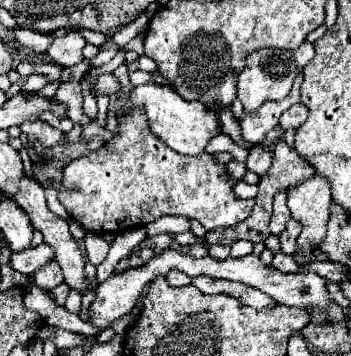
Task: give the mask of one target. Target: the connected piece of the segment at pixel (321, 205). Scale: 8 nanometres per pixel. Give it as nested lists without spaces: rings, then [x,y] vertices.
[[[319,174],[291,188],[287,206],[291,210],[291,216],[303,224],[297,246],[317,244],[325,238],[329,220],[329,202],[331,202],[331,186]]]

